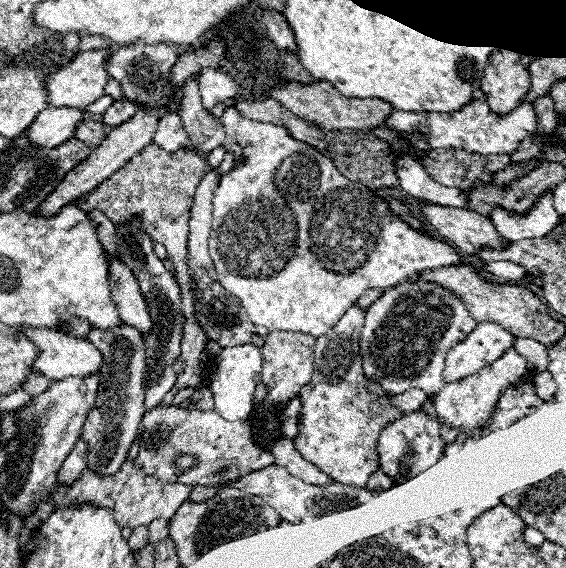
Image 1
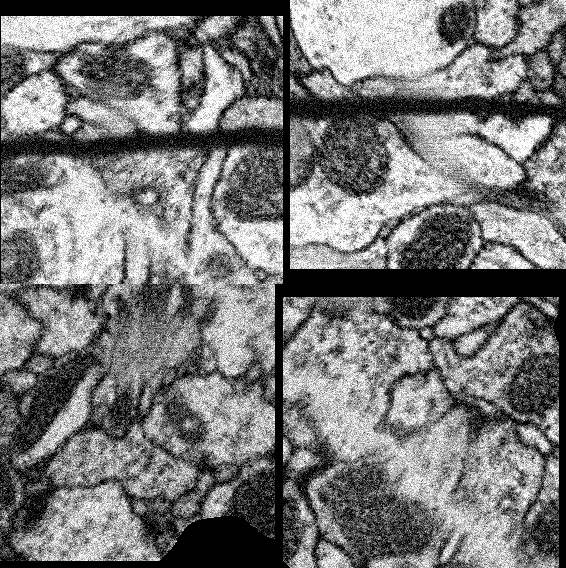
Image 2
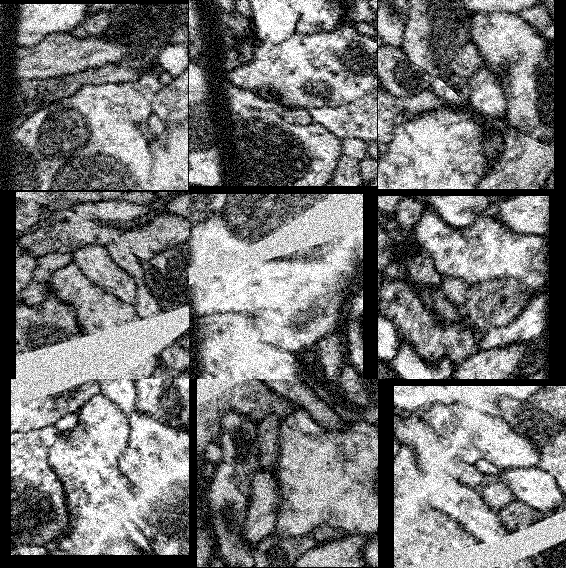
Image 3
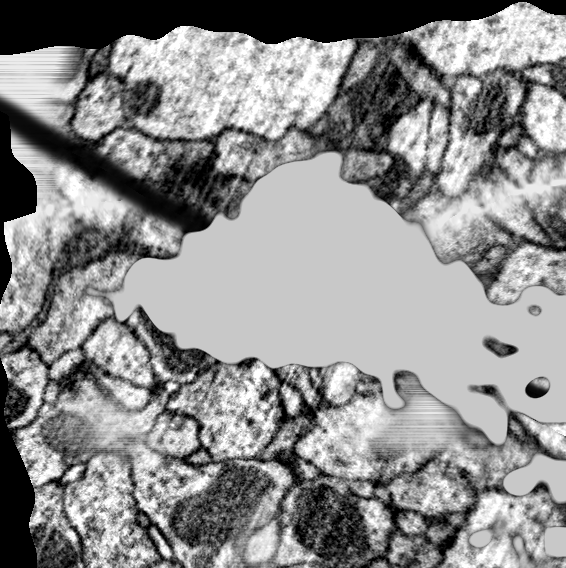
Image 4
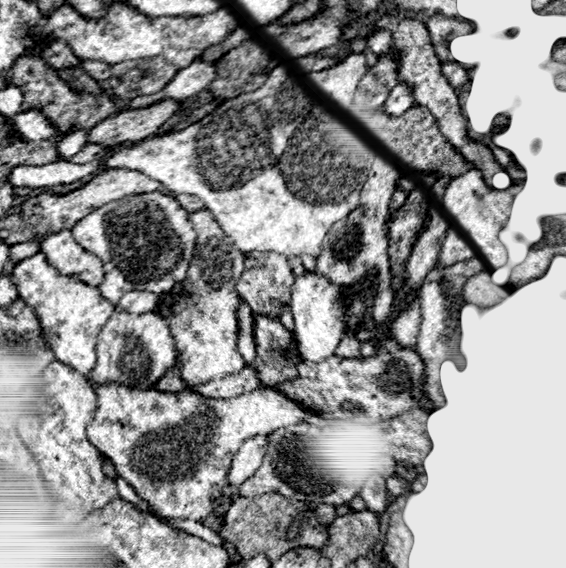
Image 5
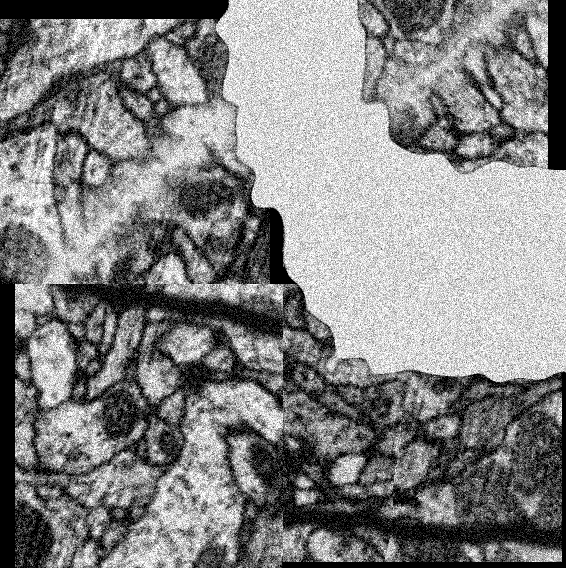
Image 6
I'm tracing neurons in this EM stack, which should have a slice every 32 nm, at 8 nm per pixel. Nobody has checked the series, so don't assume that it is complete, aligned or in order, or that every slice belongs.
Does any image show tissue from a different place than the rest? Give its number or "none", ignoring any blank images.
none

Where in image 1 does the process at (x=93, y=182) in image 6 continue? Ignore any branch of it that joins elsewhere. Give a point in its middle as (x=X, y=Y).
(x=170, y=136)

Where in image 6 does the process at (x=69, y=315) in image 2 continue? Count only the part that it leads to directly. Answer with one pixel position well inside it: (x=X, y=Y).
(x=187, y=345)

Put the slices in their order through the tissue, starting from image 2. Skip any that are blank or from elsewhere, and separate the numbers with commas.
2, 4, 1, 3, 5, 6

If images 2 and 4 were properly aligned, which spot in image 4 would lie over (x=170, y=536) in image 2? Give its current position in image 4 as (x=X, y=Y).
(x=426, y=552)

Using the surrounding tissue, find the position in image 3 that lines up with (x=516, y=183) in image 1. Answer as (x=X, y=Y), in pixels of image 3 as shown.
(x=432, y=316)

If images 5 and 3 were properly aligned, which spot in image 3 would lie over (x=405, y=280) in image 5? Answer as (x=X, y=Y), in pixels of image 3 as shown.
(x=237, y=547)

